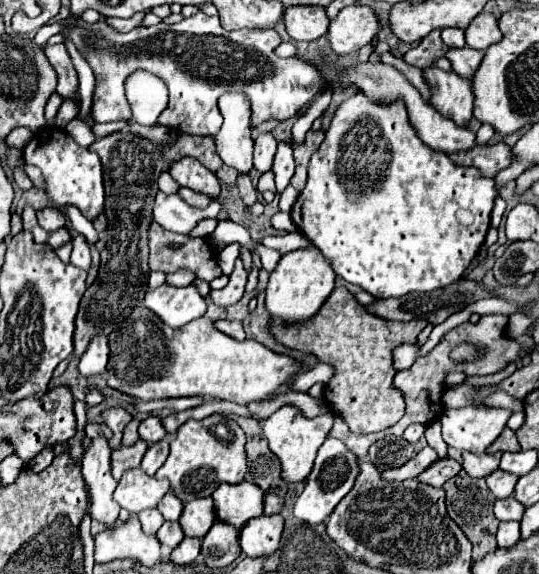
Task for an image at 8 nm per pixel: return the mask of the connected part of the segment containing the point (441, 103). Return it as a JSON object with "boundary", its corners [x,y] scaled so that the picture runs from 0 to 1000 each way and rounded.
{"boundary":[[[814,117],[788,120],[788,138],[800,152],[800,183],[829,207],[855,221],[866,221],[878,204],[881,166],[874,159],[874,141],[852,134],[848,127],[818,124]]]}

